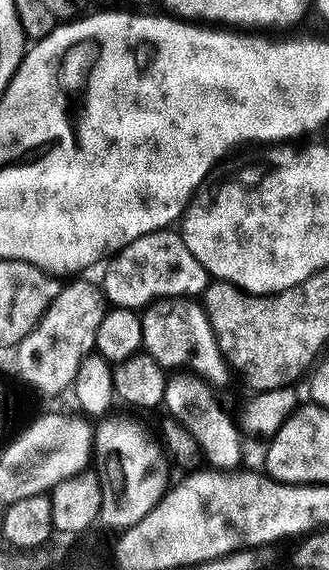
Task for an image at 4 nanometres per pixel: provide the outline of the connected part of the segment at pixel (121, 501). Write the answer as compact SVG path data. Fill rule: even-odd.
M108 414L97 423L97 455L103 458L103 471L106 486L115 494L115 512L111 515L111 523L118 529L132 527L149 509L153 509L162 501L167 492L168 452L138 423L127 415Z

